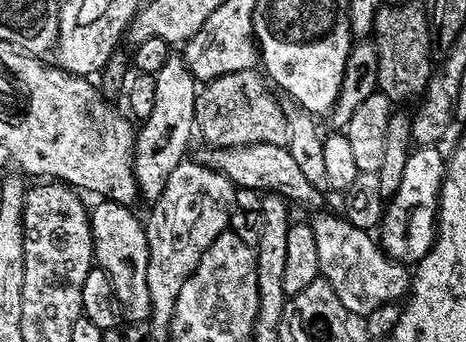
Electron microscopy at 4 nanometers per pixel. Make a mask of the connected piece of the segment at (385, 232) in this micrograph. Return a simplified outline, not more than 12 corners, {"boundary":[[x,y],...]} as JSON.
{"boundary":[[410,150],[379,246],[416,265],[437,236],[446,156]]}

